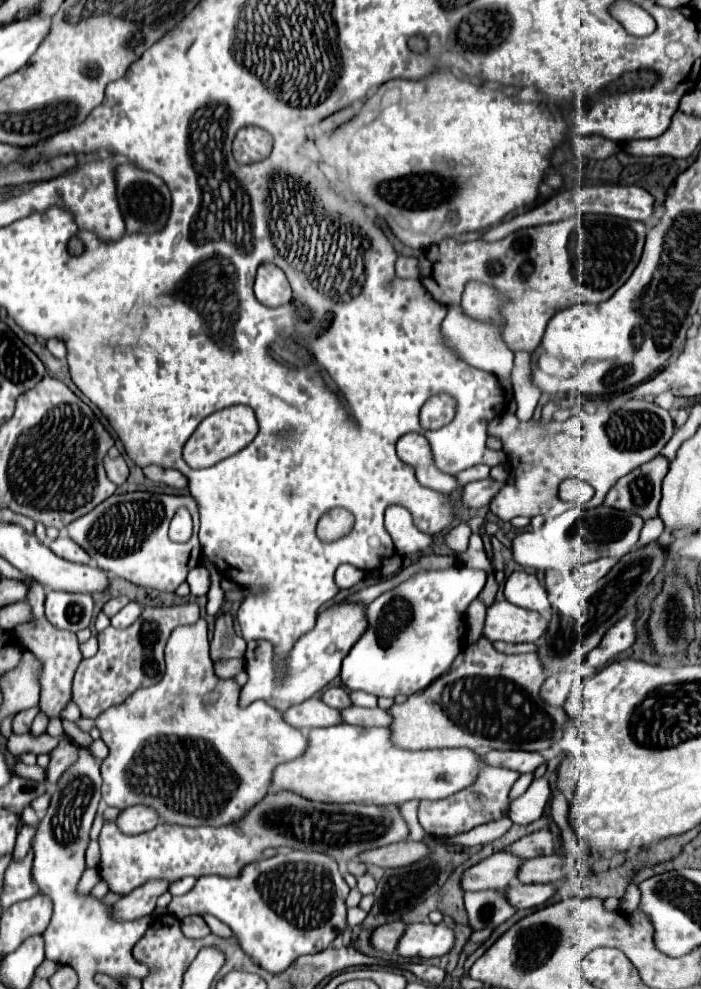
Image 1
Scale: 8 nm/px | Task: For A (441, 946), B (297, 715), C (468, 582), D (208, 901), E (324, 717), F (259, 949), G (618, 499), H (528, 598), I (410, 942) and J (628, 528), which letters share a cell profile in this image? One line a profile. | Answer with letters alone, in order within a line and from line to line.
A I
B E
C
D F
G
H
J

